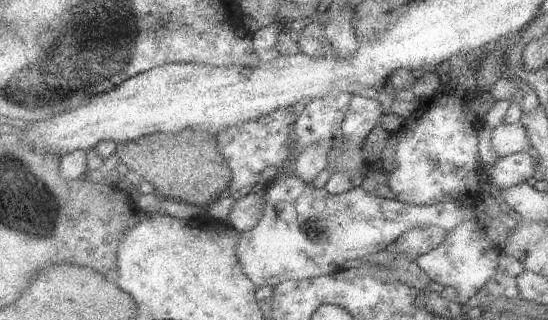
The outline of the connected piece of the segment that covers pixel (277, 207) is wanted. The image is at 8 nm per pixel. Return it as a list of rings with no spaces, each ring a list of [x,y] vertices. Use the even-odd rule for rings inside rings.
[[[279,175],[277,180],[273,180],[271,183],[266,185],[267,195],[265,195],[265,207],[263,207],[263,219],[259,221],[259,225],[255,227],[255,229],[251,229],[249,232],[243,232],[243,239],[239,239],[238,245],[238,258],[239,263],[241,263],[241,267],[243,267],[243,273],[255,283],[255,285],[259,288],[270,285],[273,286],[272,291],[272,300],[275,301],[275,287],[279,285],[279,283],[285,283],[285,281],[309,281],[309,279],[317,279],[318,277],[325,276],[333,276],[333,274],[343,271],[344,269],[349,269],[349,267],[363,267],[369,266],[376,261],[378,261],[381,257],[386,256],[387,245],[391,245],[391,243],[395,243],[405,233],[405,231],[409,231],[409,229],[419,228],[421,226],[437,226],[443,228],[444,230],[455,229],[457,225],[461,225],[461,223],[465,223],[465,221],[475,222],[476,224],[483,223],[483,218],[479,219],[475,217],[475,213],[473,213],[473,209],[467,207],[466,205],[458,204],[454,201],[447,201],[438,204],[432,204],[431,206],[421,205],[421,204],[407,204],[403,200],[399,200],[397,197],[393,199],[393,195],[387,198],[383,197],[373,197],[373,195],[369,195],[363,187],[357,186],[353,188],[351,191],[347,193],[342,193],[341,195],[331,195],[327,189],[324,188],[315,188],[313,184],[305,183],[305,181],[301,181],[299,177],[291,176],[285,177],[284,175]]]

